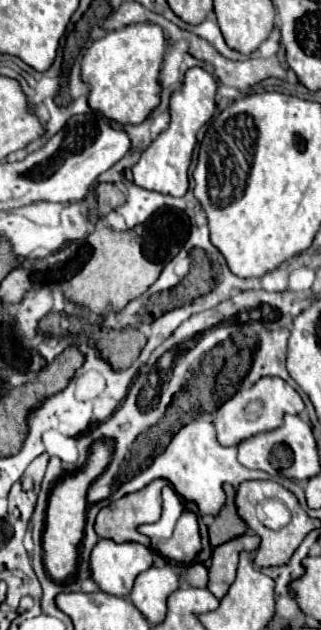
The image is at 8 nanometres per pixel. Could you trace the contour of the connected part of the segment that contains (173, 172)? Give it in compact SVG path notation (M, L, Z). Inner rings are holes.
M192 67L184 75L184 85L180 91L174 91L170 97L170 125L166 131L162 131L150 147L142 153L140 161L132 167L134 183L142 189L156 191L162 195L172 197L184 197L188 191L188 167L192 159L192 151L196 145L196 133L198 129L214 115L216 103L216 79L202 67Z

